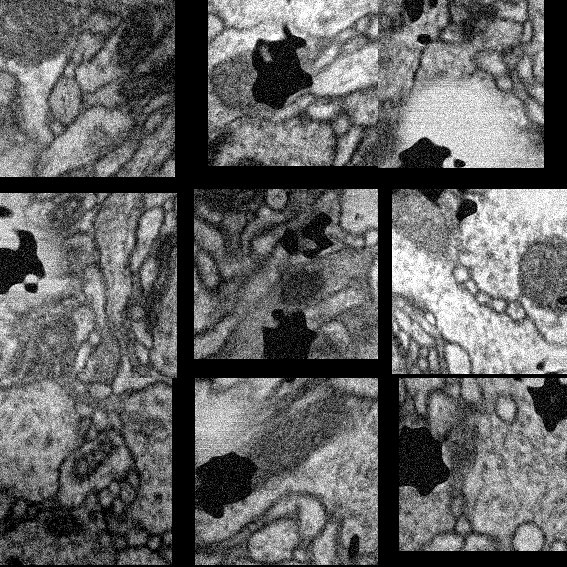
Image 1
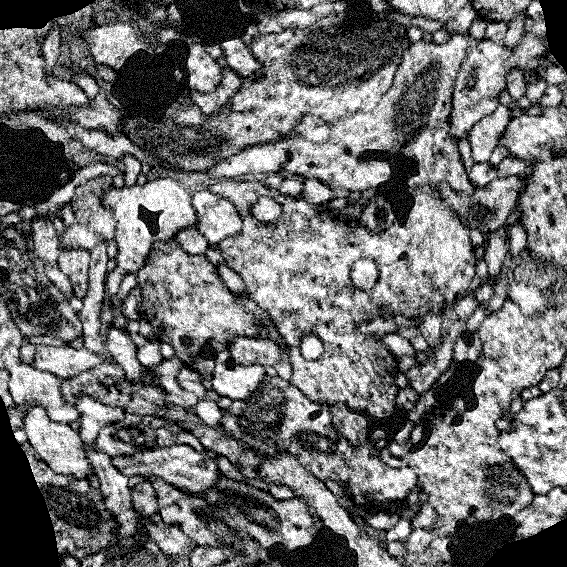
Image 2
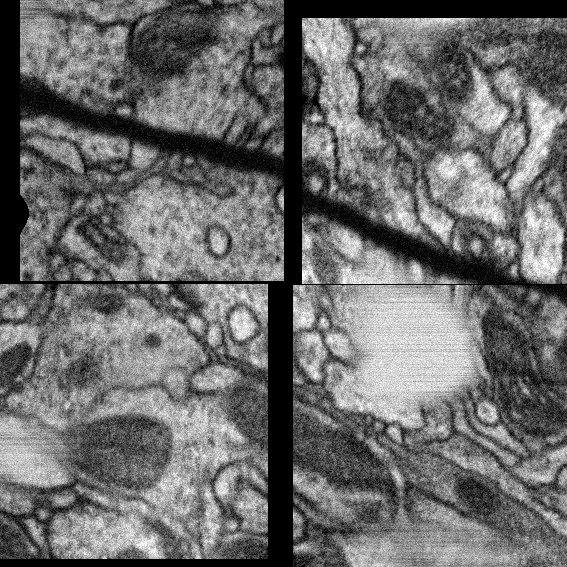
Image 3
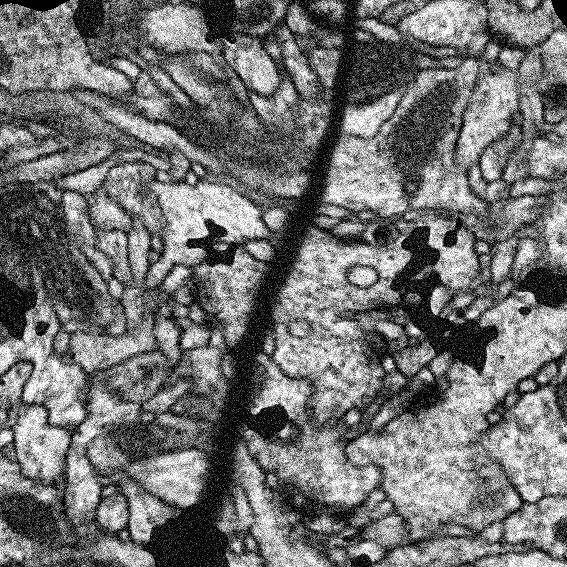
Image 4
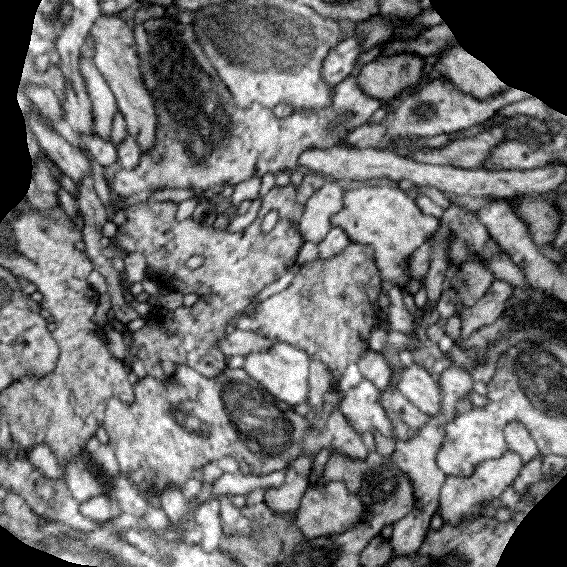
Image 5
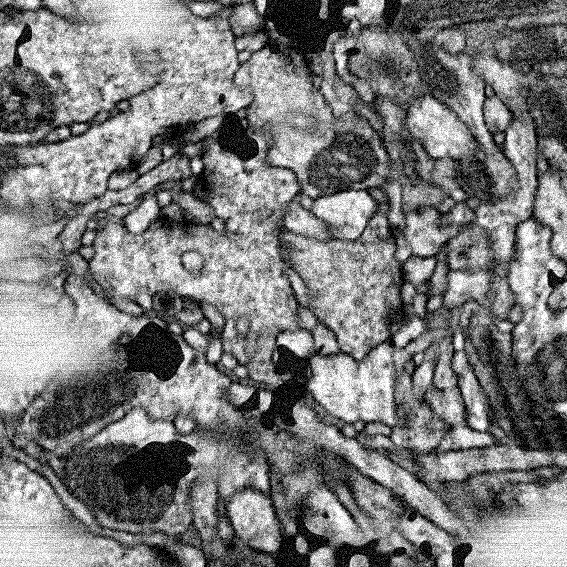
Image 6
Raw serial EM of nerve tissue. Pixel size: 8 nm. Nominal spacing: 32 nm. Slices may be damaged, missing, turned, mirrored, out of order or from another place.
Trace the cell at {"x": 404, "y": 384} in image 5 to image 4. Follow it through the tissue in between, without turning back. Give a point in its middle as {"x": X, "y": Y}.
{"x": 98, "y": 351}

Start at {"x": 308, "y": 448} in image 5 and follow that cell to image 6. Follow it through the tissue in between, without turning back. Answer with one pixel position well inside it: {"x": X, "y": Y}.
{"x": 334, "y": 154}

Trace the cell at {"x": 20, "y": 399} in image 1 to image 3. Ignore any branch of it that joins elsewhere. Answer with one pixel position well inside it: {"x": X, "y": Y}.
{"x": 276, "y": 264}

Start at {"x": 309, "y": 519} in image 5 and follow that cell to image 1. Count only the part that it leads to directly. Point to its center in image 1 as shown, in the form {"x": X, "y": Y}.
{"x": 73, "y": 149}

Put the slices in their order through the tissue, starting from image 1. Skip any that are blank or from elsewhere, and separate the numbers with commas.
1, 3, 2, 4, 6, 5

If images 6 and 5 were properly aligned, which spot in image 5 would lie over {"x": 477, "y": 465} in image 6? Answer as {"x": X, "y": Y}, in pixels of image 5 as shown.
{"x": 526, "y": 246}

